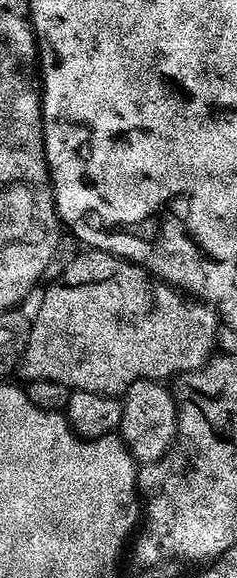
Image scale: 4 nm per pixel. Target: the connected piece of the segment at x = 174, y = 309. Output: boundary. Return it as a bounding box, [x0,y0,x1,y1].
[19,248,219,396]

